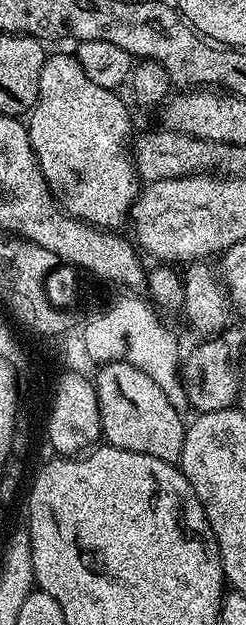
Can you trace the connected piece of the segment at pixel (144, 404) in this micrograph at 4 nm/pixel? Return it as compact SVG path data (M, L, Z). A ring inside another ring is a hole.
M113 360L102 365L103 368L93 383L97 390L97 402L101 414L102 439L121 450L133 450L137 454L149 454L172 462L178 461L183 445L185 420L169 406L161 386L149 378L137 366L123 360Z

